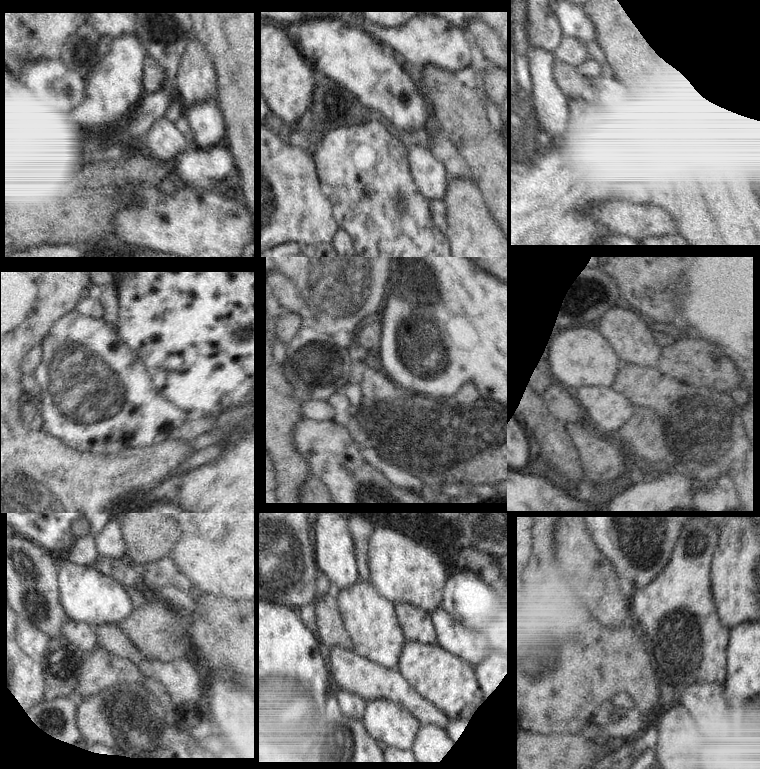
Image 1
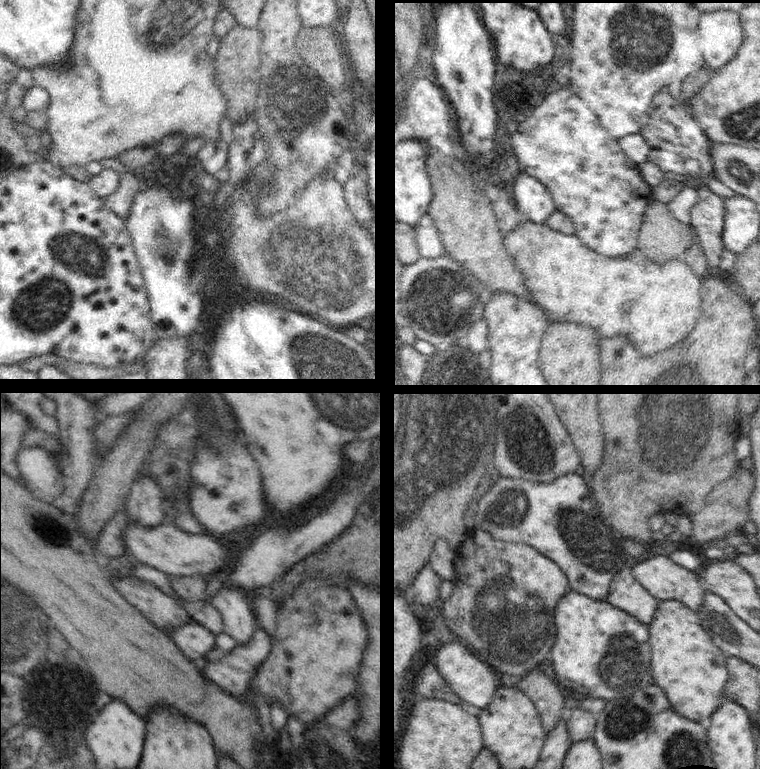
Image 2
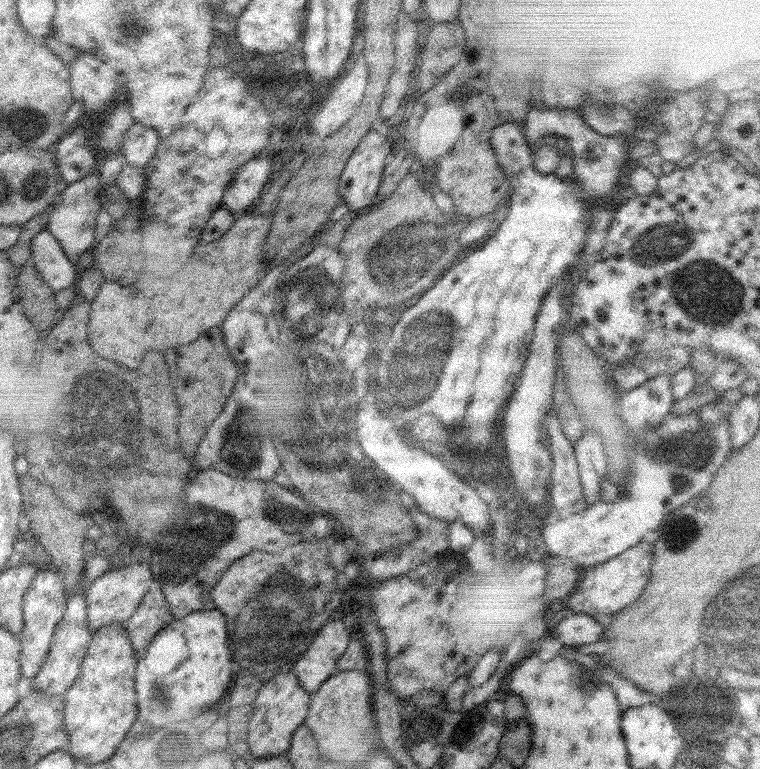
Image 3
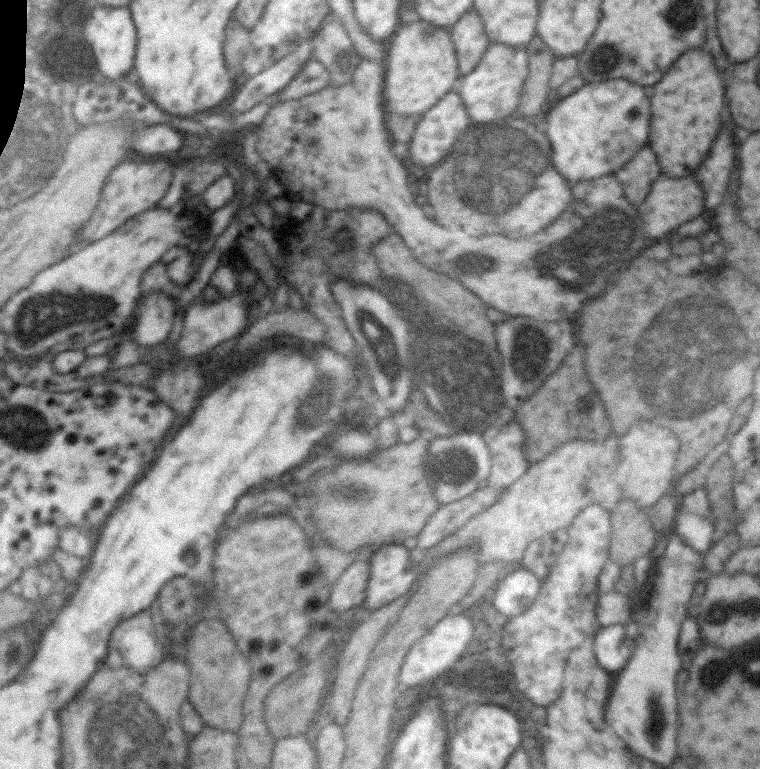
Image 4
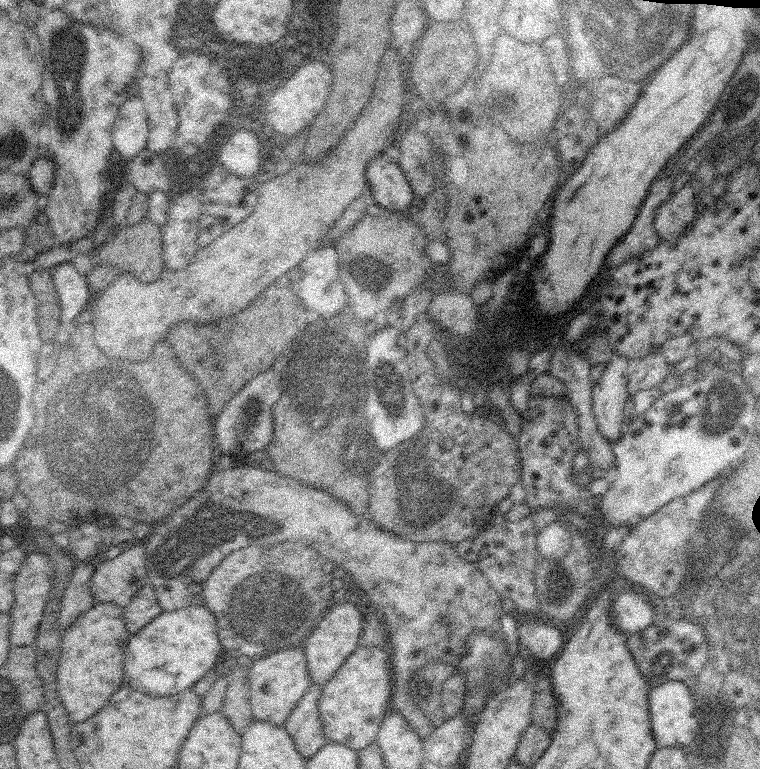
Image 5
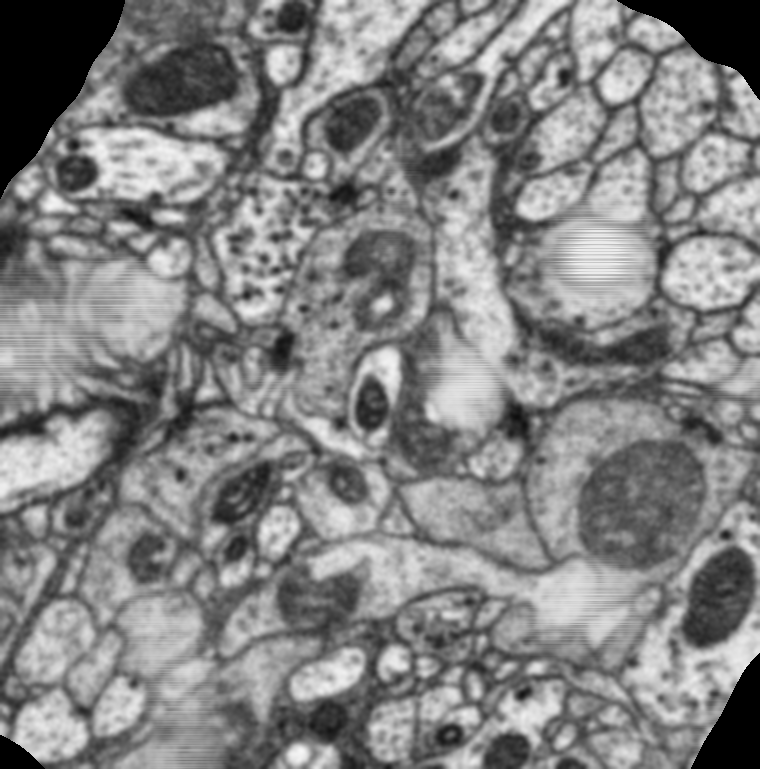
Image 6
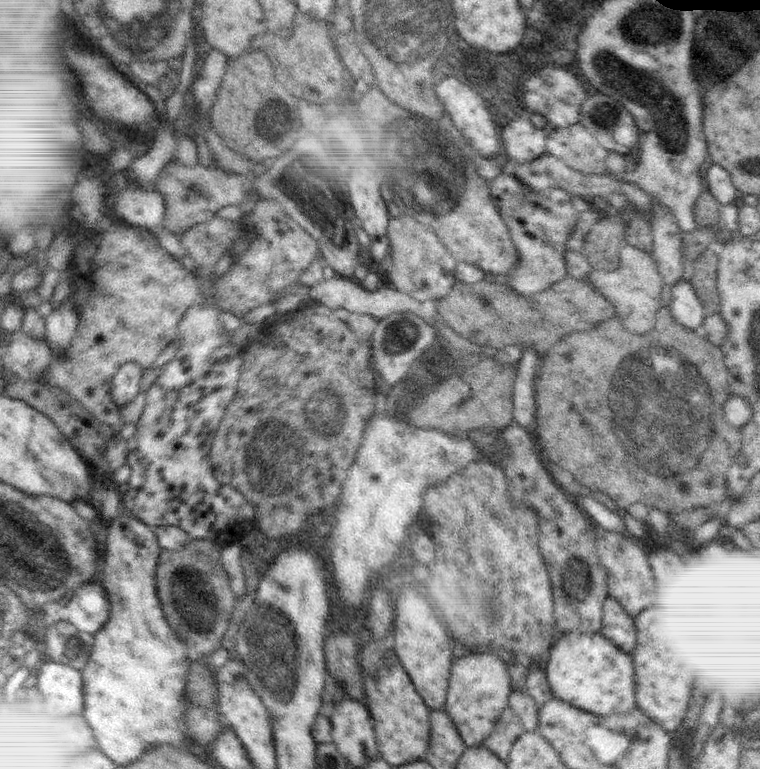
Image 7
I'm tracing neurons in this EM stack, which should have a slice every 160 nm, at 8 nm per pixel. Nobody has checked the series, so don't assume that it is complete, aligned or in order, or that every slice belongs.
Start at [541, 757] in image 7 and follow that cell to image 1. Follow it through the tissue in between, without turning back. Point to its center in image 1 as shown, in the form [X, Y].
[384, 720]

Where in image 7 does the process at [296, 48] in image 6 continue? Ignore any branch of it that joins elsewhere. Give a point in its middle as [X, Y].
[87, 605]

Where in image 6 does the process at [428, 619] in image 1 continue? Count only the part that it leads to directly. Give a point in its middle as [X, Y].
[621, 131]

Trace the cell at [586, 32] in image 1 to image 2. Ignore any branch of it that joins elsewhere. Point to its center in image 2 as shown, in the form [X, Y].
[42, 270]

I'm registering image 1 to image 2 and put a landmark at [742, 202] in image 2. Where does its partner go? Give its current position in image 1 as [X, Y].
[70, 590]

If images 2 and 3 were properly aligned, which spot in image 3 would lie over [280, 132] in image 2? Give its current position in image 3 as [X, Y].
[471, 125]

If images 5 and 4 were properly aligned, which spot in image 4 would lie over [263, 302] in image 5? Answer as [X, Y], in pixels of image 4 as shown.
[529, 460]

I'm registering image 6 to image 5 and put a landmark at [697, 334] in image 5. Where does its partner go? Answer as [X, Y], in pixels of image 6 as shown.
[72, 234]

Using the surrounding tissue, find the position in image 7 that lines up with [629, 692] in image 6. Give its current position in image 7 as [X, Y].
[744, 251]

